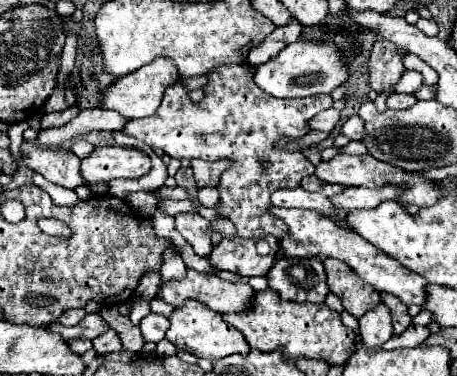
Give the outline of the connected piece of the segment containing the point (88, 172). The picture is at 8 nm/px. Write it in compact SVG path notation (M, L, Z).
M104 145L96 147L90 157L82 159L84 181L112 181L112 179L138 179L150 171L150 157L132 147Z

